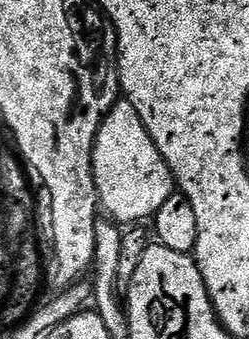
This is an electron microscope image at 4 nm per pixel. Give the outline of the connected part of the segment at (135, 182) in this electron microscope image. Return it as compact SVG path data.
M124 99L101 122L97 142L93 145L93 178L99 205L110 218L118 223L145 223L153 218L175 192L173 172L167 167L163 155L155 147L139 111Z

